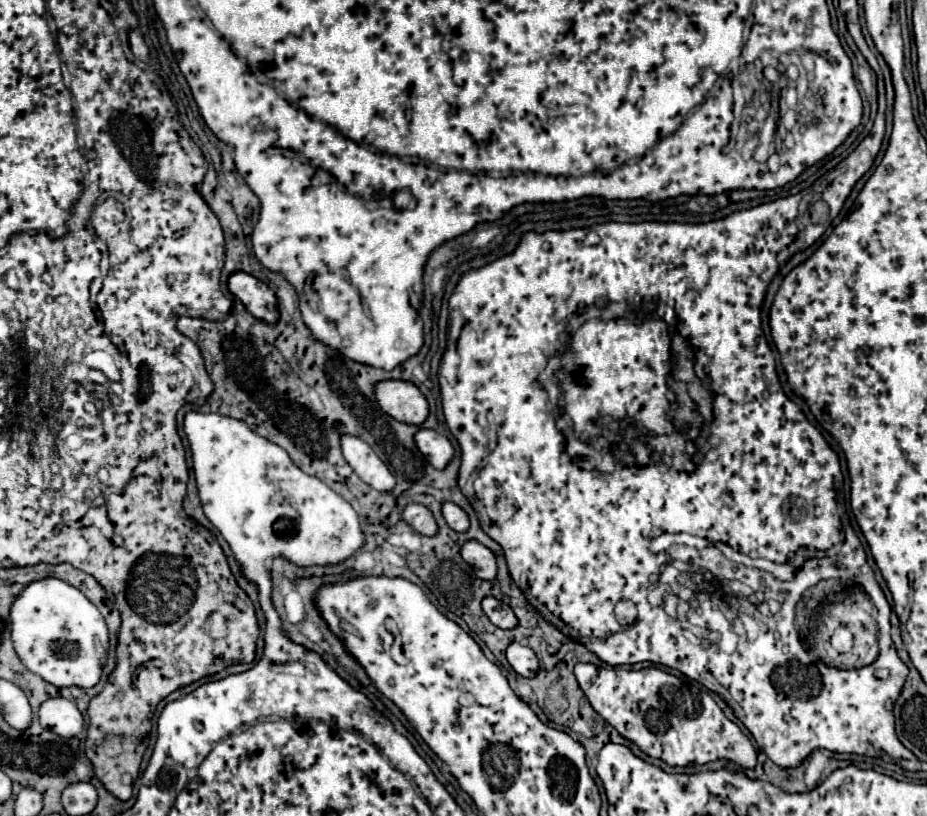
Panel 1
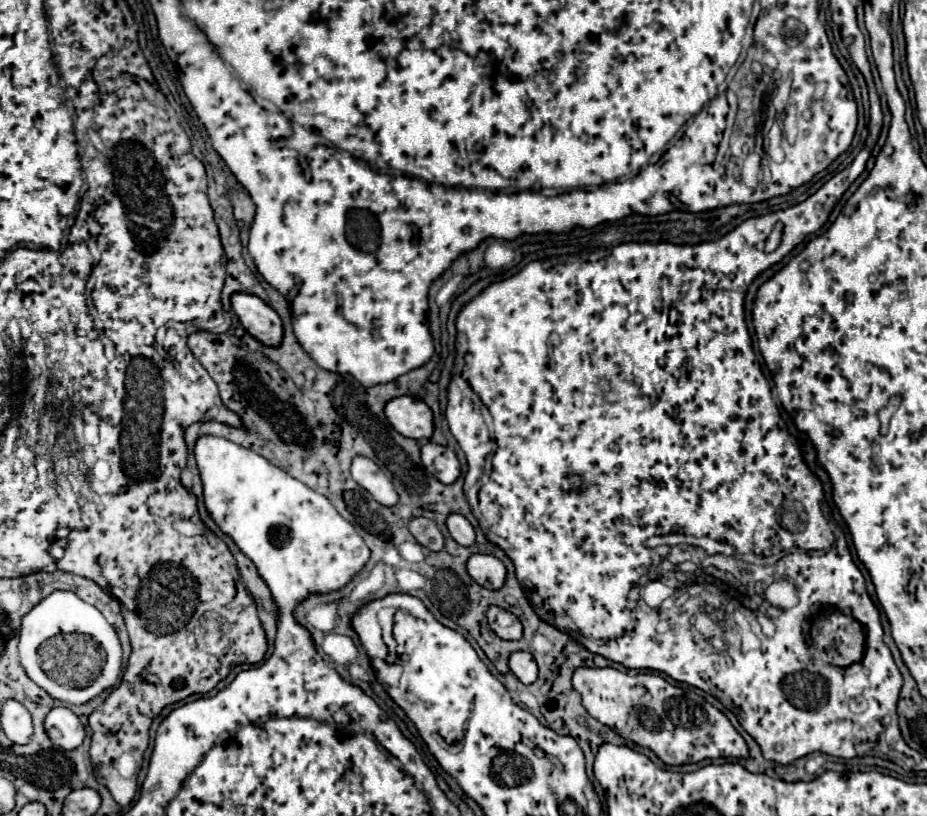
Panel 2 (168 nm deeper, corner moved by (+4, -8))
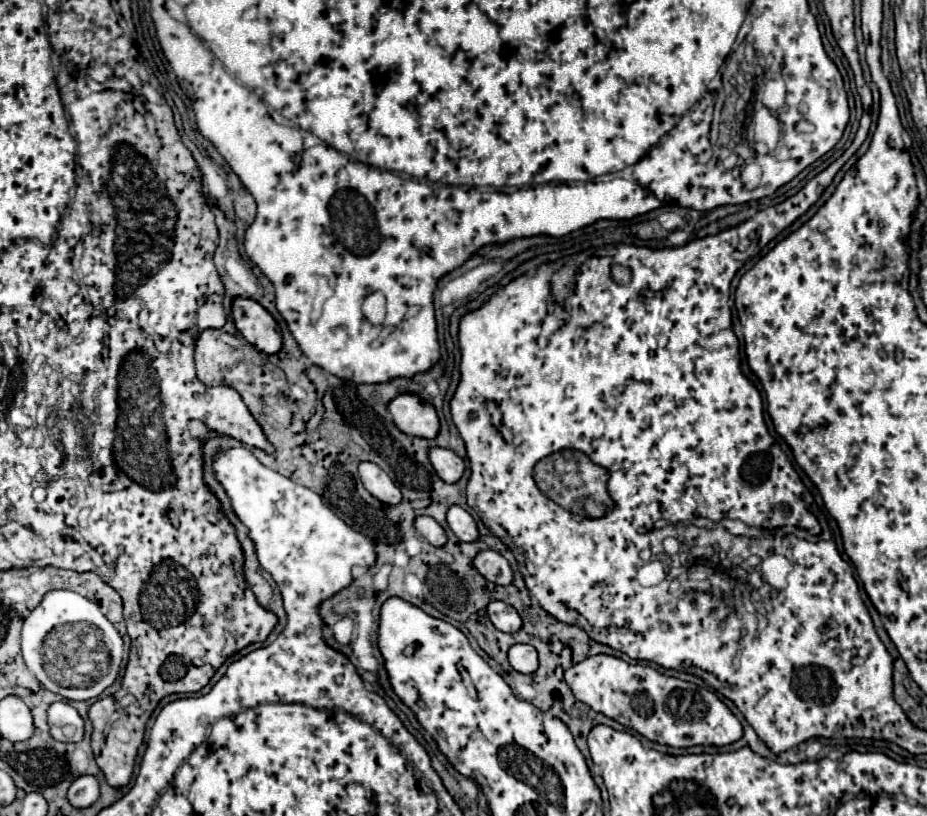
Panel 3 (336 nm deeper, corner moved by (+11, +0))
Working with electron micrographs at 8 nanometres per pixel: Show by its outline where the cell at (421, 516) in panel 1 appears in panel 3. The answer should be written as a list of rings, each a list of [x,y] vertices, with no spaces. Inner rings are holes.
[[[421,515],[421,517],[417,517],[413,523],[415,523],[417,533],[419,533],[425,541],[429,541],[429,543],[435,545],[435,547],[443,547],[443,545],[445,545],[445,541],[447,541],[445,531],[443,531],[443,527],[441,527],[435,519],[429,519],[429,517]]]

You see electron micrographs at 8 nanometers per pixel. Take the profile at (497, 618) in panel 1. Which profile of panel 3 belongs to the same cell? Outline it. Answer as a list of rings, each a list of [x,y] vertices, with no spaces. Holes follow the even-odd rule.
[[[491,601],[487,605],[487,615],[489,615],[491,623],[503,633],[515,633],[515,631],[521,629],[519,613],[503,601]]]

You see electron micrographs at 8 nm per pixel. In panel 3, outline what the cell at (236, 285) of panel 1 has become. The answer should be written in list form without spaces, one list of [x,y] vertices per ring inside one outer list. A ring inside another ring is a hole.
[[[235,297],[231,315],[235,327],[241,331],[241,335],[245,335],[249,343],[253,343],[253,347],[267,355],[273,355],[281,349],[281,333],[277,323],[261,303],[245,297]]]

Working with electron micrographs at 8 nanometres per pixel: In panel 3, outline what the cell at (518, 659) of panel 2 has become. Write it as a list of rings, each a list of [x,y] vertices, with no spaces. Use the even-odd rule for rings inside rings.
[[[513,645],[509,649],[509,663],[519,673],[535,673],[537,663],[537,651],[531,645]]]

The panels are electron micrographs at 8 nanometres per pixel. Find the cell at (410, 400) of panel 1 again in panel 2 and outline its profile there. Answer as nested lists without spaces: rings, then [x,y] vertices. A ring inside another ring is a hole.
[[[404,395],[386,403],[388,421],[396,431],[410,439],[430,439],[434,433],[434,417],[430,407],[416,397]]]

